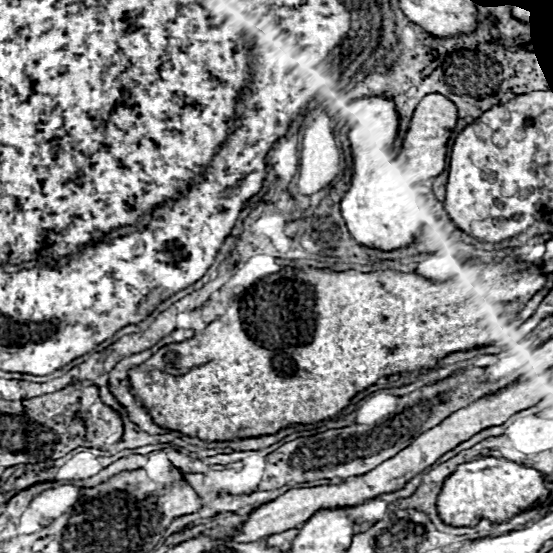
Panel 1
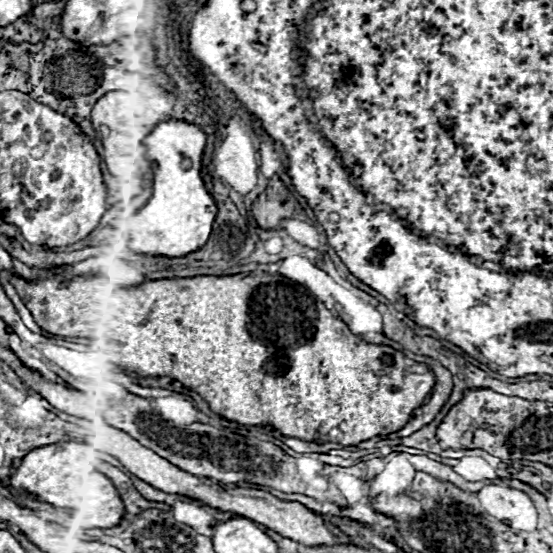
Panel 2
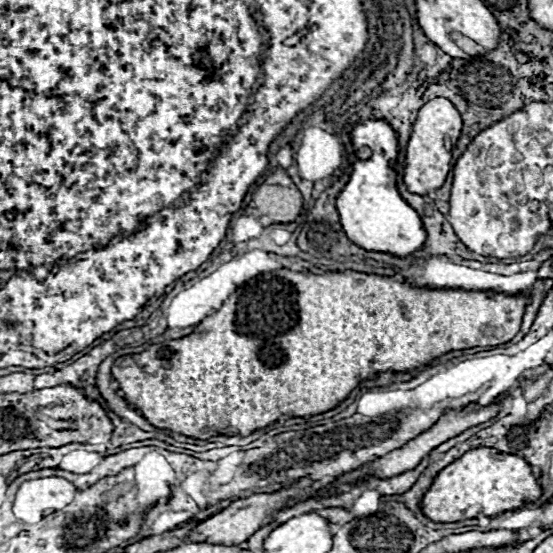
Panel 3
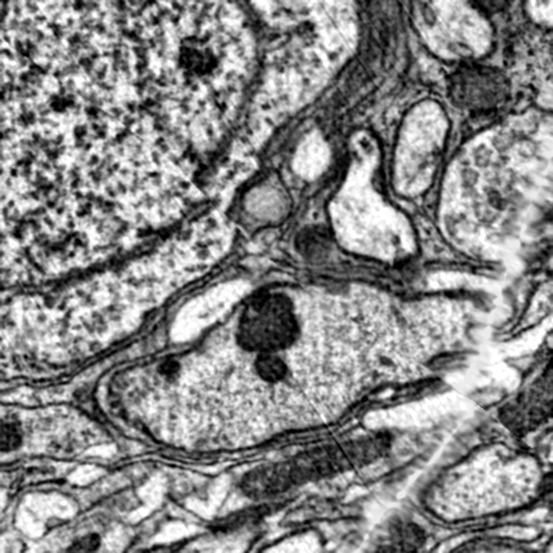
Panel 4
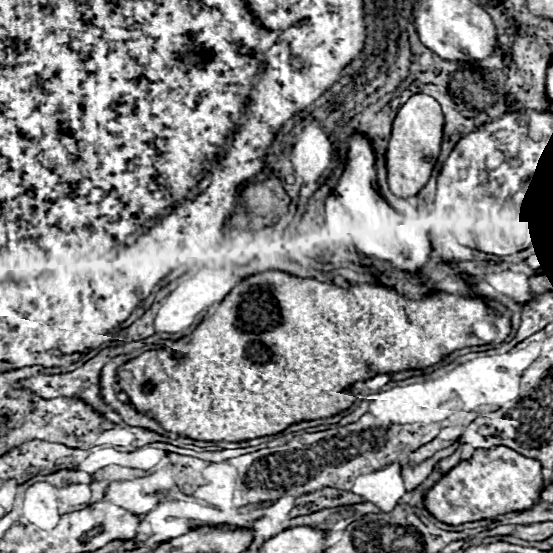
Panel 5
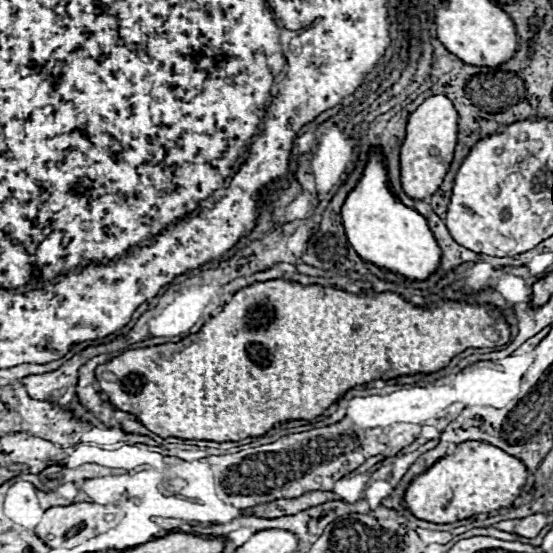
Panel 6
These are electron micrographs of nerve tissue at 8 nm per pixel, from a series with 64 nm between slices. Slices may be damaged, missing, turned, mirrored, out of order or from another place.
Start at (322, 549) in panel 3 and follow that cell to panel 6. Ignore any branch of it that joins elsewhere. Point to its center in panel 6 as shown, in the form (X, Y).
(267, 551)

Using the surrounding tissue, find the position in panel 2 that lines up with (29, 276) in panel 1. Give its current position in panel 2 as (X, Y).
(528, 277)

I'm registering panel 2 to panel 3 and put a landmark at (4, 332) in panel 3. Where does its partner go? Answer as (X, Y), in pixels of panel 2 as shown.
(547, 340)

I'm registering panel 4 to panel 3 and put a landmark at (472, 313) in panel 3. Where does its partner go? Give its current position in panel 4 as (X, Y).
(461, 315)

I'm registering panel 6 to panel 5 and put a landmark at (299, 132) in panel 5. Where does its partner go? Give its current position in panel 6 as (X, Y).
(314, 133)

